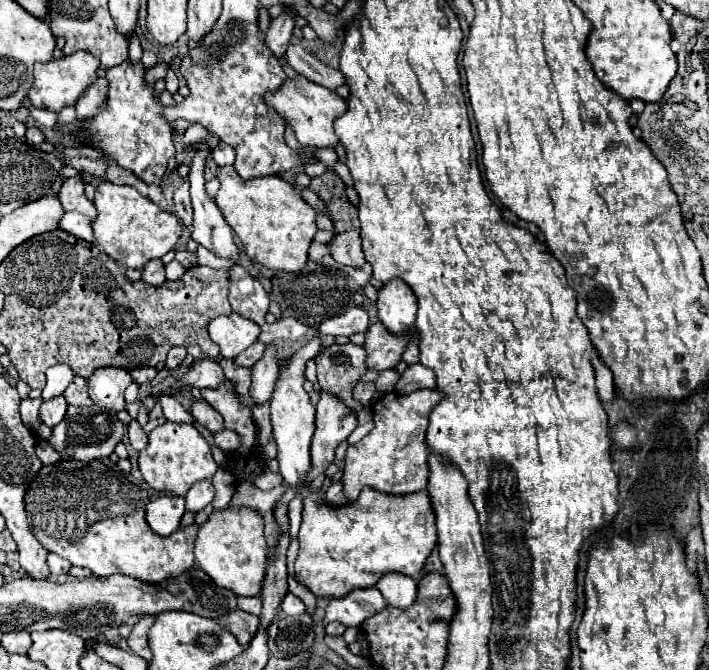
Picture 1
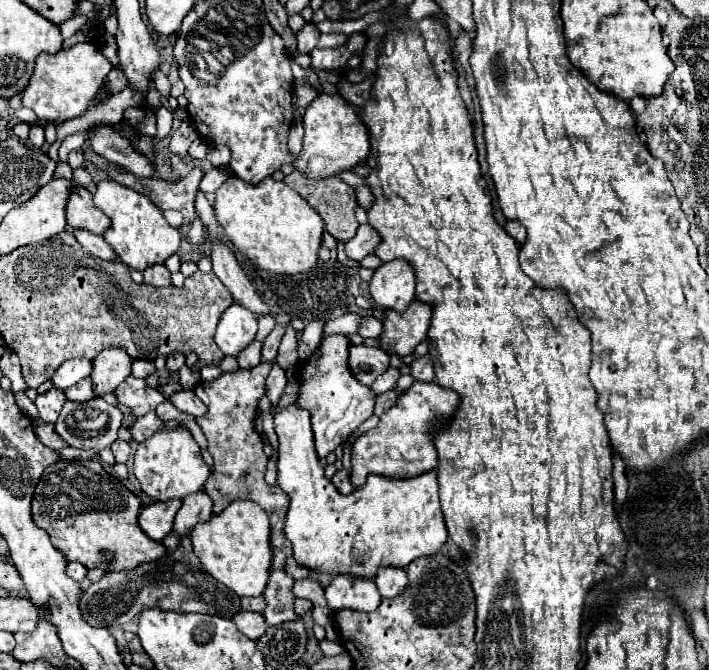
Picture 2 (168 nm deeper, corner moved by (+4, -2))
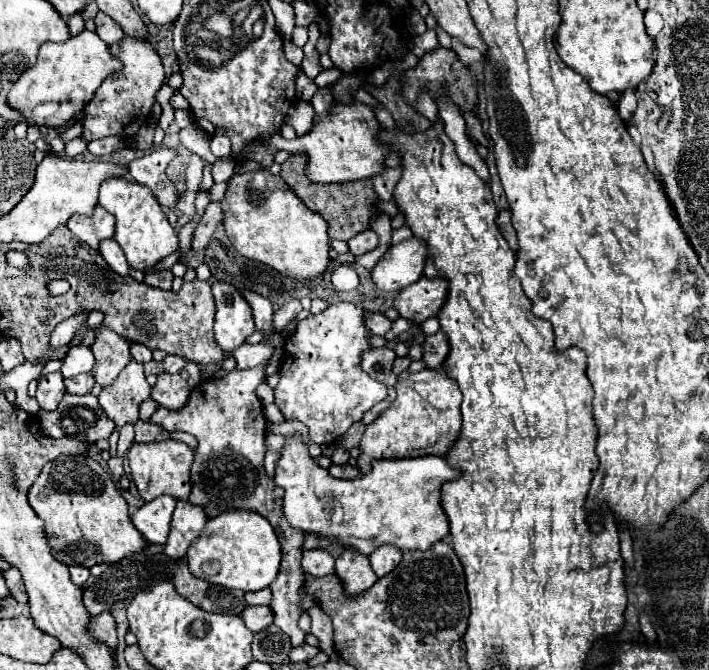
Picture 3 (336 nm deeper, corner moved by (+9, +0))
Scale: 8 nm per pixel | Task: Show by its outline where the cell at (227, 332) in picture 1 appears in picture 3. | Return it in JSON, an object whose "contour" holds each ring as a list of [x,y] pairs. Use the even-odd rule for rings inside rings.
{"contour":[[[212,284],[212,294],[216,300],[214,338],[218,346],[226,354],[230,354],[234,348],[242,346],[254,332],[252,310],[232,284]]]}

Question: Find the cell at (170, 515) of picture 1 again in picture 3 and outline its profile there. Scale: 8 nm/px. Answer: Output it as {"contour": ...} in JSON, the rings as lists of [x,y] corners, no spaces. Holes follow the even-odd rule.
{"contour":[[[158,496],[146,502],[134,516],[132,522],[136,530],[150,542],[150,544],[166,544],[168,530],[170,530],[170,516],[174,512],[176,500],[170,496]]]}

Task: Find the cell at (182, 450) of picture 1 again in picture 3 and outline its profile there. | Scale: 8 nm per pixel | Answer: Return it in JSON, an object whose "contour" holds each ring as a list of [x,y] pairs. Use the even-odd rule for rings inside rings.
{"contour":[[[164,440],[164,442],[134,442],[128,452],[128,464],[132,480],[140,496],[148,502],[162,494],[168,494],[176,500],[188,500],[190,496],[190,464],[194,462],[194,450],[184,442]]]}

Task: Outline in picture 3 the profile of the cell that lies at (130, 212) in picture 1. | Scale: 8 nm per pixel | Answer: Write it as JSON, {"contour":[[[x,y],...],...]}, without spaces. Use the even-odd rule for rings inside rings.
{"contour":[[[108,178],[100,186],[100,202],[104,210],[108,210],[116,218],[116,232],[114,240],[120,244],[120,248],[126,254],[126,260],[136,270],[150,270],[156,266],[164,256],[178,250],[178,236],[174,228],[170,226],[166,214],[162,212],[162,206],[150,192],[150,188],[128,182],[124,178]]]}

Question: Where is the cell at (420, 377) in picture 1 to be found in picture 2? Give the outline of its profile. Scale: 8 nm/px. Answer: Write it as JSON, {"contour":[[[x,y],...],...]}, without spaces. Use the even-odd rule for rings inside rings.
{"contour":[[[429,354],[417,358],[411,364],[411,376],[415,380],[425,380],[425,382],[431,382],[435,378],[435,374],[433,374],[433,362],[431,362],[431,356]]]}

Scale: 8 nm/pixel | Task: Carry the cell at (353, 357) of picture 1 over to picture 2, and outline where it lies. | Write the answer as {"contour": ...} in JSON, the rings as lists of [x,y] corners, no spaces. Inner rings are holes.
{"contour":[[[351,346],[349,354],[349,366],[351,372],[359,382],[373,384],[377,376],[381,376],[389,368],[389,354],[381,348],[369,348],[369,346]]]}

